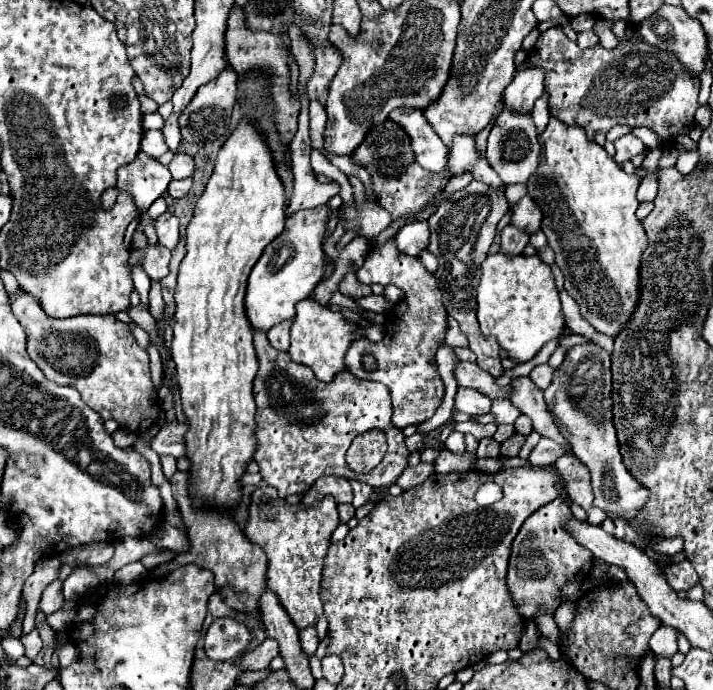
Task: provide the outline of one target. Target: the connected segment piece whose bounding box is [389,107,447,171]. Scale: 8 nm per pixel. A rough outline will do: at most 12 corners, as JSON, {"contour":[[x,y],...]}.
{"contour":[[397,107],[389,119],[409,135],[415,161],[445,167],[447,147],[421,109]]}

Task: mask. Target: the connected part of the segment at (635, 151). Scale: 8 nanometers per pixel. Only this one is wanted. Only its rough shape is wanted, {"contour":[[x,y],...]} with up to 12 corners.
{"contour":[[635,135],[615,141],[615,161],[629,161],[643,153],[645,145]]}

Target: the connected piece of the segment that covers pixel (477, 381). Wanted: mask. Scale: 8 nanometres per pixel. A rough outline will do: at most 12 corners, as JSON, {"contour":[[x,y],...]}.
{"contour":[[459,361],[459,385],[493,399],[509,399],[513,387],[499,387],[477,363]]}

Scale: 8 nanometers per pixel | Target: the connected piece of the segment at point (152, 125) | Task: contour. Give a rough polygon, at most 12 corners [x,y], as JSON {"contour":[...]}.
{"contour":[[157,113],[143,114],[145,130],[161,130],[163,118]]}

